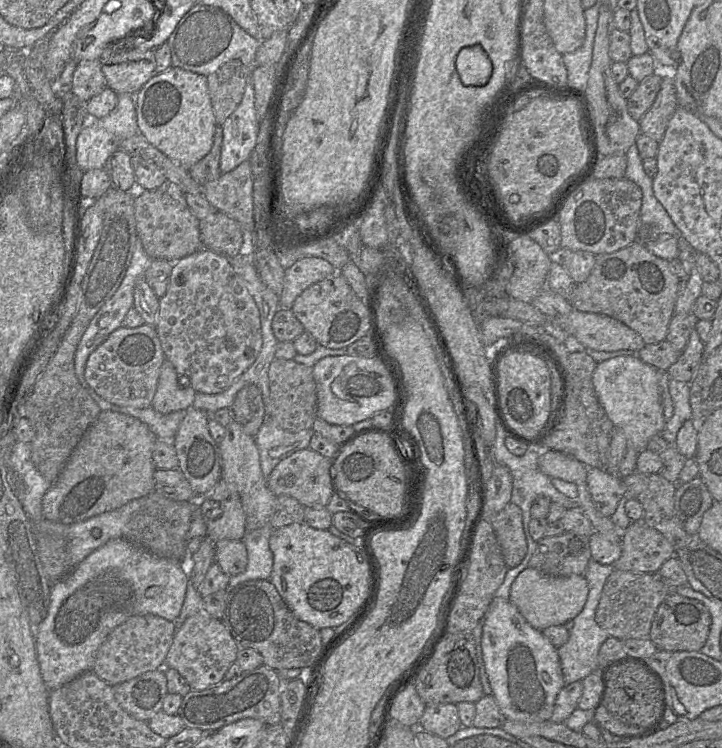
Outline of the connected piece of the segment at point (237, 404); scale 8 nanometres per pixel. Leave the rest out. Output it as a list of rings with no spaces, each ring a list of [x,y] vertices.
[[[248,384],[238,391],[232,403],[233,420],[253,437],[265,420],[265,405],[258,386]]]

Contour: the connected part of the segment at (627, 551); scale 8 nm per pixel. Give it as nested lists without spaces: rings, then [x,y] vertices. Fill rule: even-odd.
[[[642,520],[632,521],[621,531],[621,555],[613,564],[614,569],[636,573],[657,573],[661,565],[675,550],[656,529]]]

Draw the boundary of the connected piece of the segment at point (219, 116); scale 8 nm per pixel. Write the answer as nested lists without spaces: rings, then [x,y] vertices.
[[[230,60],[207,76],[207,88],[217,126],[236,109],[250,80],[250,70],[240,60]]]

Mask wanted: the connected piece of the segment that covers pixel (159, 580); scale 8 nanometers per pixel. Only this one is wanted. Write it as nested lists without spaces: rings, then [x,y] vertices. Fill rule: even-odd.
[[[124,538],[109,540],[96,549],[65,578],[51,581],[50,603],[44,620],[35,628],[36,654],[46,687],[55,690],[92,671],[96,654],[109,634],[128,618],[153,614],[174,621],[180,614],[189,578],[181,560],[159,557]]]

